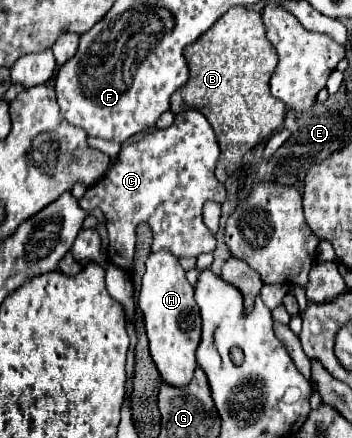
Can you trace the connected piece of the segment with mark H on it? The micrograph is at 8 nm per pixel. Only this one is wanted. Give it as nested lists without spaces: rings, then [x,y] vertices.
[[[169,251],[151,253],[145,267],[147,271],[143,275],[139,307],[143,311],[151,357],[167,385],[187,387],[197,367],[195,349],[199,347],[201,339],[201,315],[193,299],[193,287],[185,279],[185,271],[181,269],[177,257],[173,257]]]

